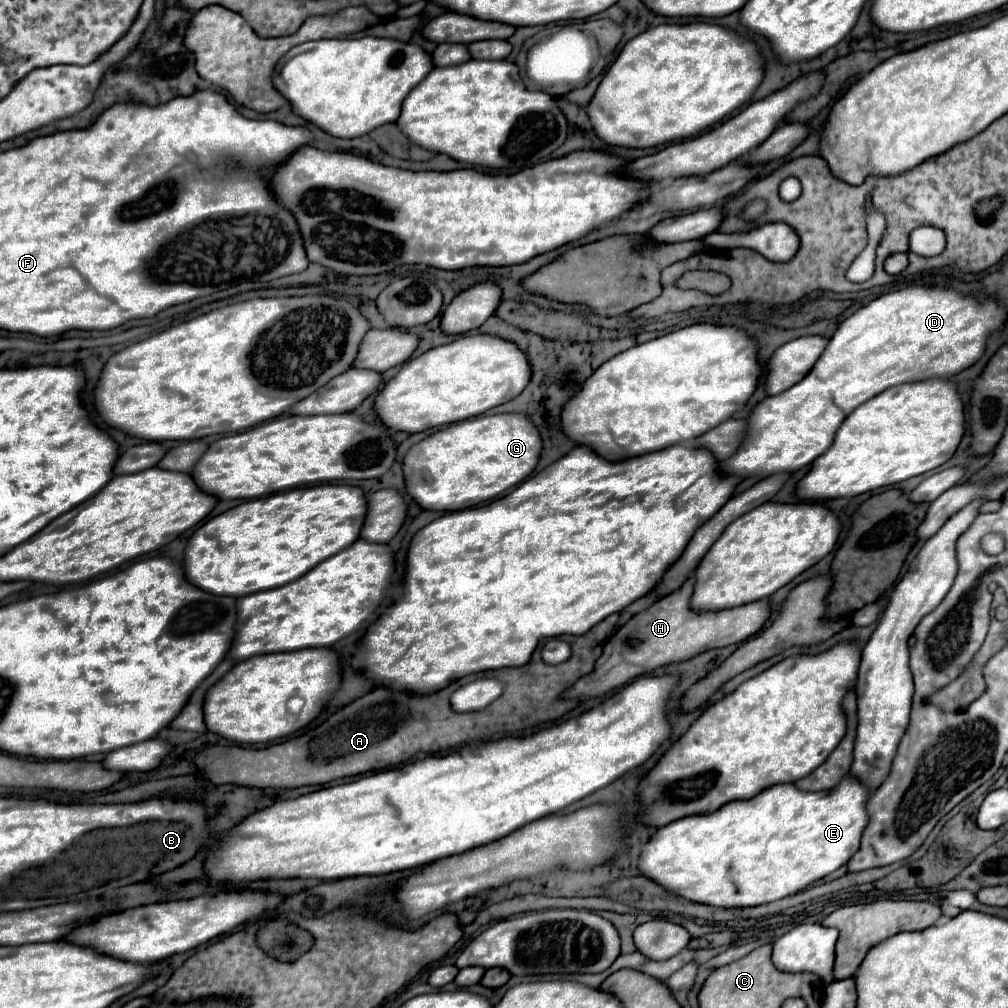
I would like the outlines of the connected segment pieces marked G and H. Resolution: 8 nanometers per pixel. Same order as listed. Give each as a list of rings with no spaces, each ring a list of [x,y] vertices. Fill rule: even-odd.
[[[525,413],[481,415],[435,431],[411,447],[403,473],[407,491],[423,509],[459,511],[491,501],[529,477],[543,451],[543,439]]]
[[[691,575],[679,589],[675,589],[675,593],[661,597],[649,609],[633,615],[605,643],[603,653],[597,659],[593,673],[579,679],[577,685],[573,685],[567,691],[567,697],[591,699],[591,697],[607,693],[609,689],[625,685],[631,679],[635,679],[647,671],[653,671],[661,665],[689,659],[705,649],[741,643],[747,637],[755,635],[771,615],[769,599],[759,599],[759,601],[753,601],[753,603],[747,603],[741,607],[721,609],[721,611],[701,611],[701,613],[693,611],[689,605],[693,587],[695,587],[695,577]]]

